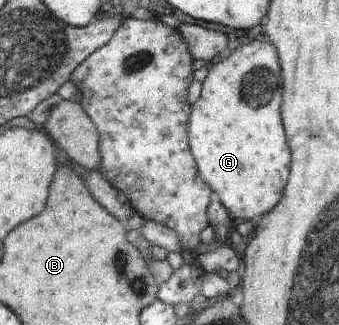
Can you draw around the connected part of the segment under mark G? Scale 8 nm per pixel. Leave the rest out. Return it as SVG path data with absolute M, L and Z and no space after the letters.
M262 41L234 43L232 53L222 61L217 59L208 64L208 69L202 94L191 107L188 119L188 141L198 173L233 219L250 220L264 216L282 198L291 165L291 152L280 117L282 75L276 49Z

